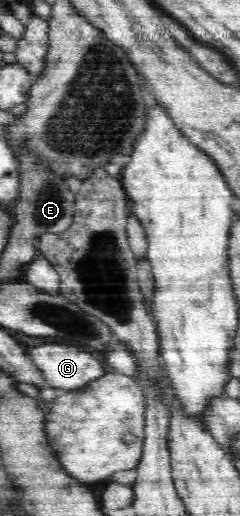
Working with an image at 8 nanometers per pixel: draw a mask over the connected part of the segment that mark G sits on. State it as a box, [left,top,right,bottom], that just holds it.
[30,344,109,390]

